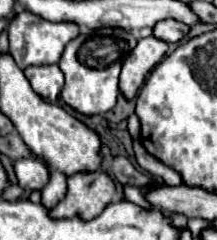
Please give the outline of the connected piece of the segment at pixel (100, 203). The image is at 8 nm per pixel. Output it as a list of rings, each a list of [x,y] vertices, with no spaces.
[[[80,171],[68,175],[68,193],[50,209],[50,215],[56,219],[74,215],[92,219],[114,199],[114,191],[116,185],[106,171]]]

